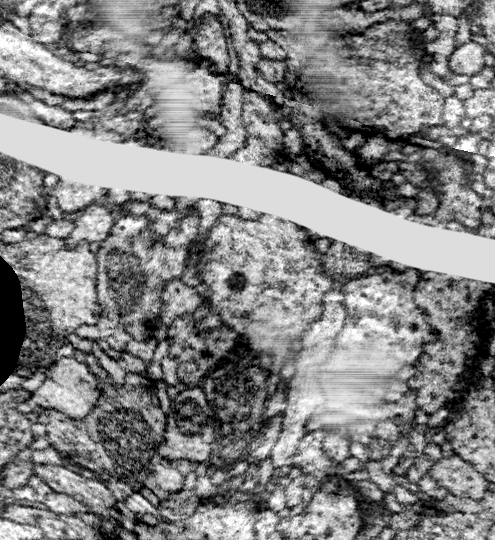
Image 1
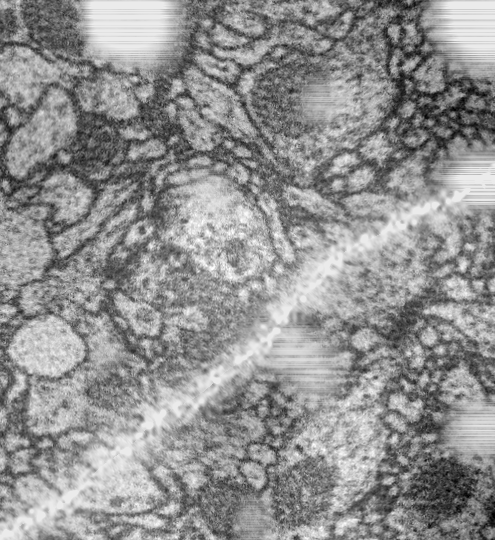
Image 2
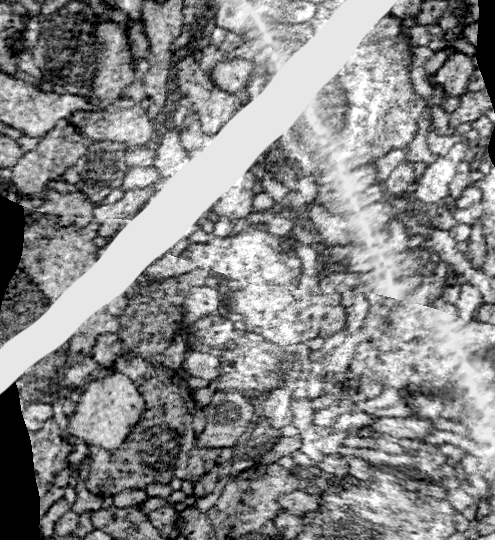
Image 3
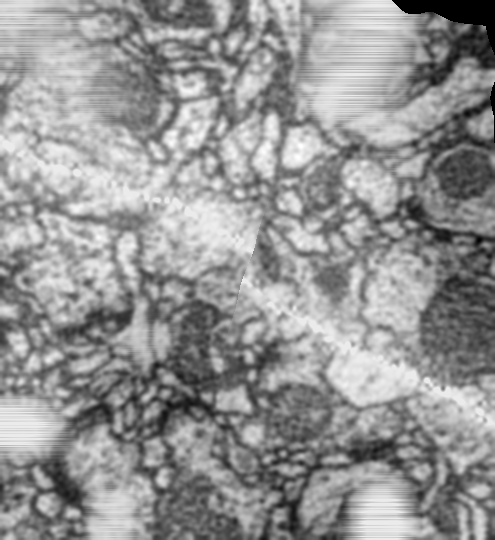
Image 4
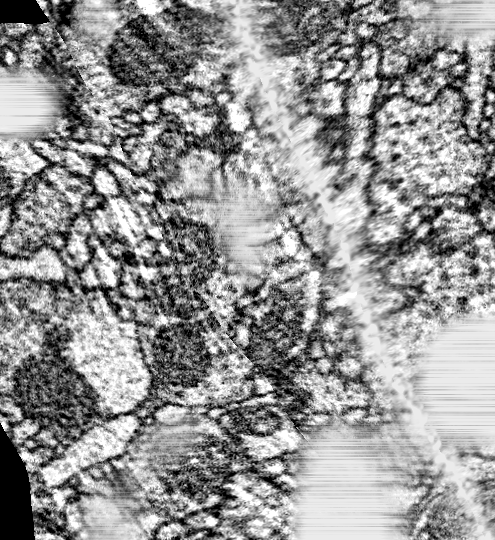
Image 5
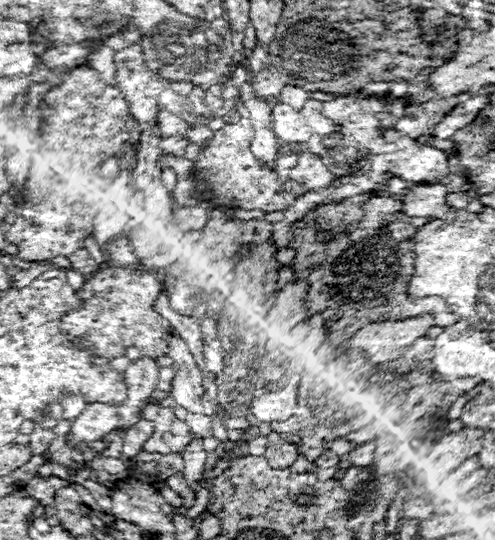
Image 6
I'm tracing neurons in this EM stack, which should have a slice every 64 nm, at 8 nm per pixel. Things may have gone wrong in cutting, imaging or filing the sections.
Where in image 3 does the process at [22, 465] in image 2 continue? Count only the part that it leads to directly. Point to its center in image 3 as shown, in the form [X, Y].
[86, 524]

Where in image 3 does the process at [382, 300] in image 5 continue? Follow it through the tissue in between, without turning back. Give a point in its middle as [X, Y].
[409, 337]

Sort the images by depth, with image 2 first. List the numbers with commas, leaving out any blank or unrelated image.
2, 3, 4, 1, 6, 5

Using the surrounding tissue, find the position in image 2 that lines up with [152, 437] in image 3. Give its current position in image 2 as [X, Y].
[92, 378]

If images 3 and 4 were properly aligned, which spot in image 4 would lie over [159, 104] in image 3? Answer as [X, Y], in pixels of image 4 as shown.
[283, 96]

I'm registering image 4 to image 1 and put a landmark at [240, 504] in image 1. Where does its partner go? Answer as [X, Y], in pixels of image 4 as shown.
[181, 420]

